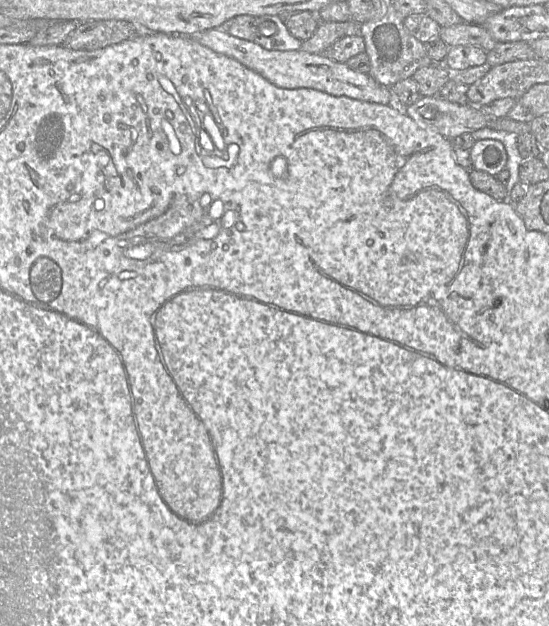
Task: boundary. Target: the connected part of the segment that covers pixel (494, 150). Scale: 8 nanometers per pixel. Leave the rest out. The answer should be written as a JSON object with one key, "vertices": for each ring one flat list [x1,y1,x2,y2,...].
{"vertices":[[495,139,476,140,470,151,472,166,491,175,499,173,507,163,505,146]]}

